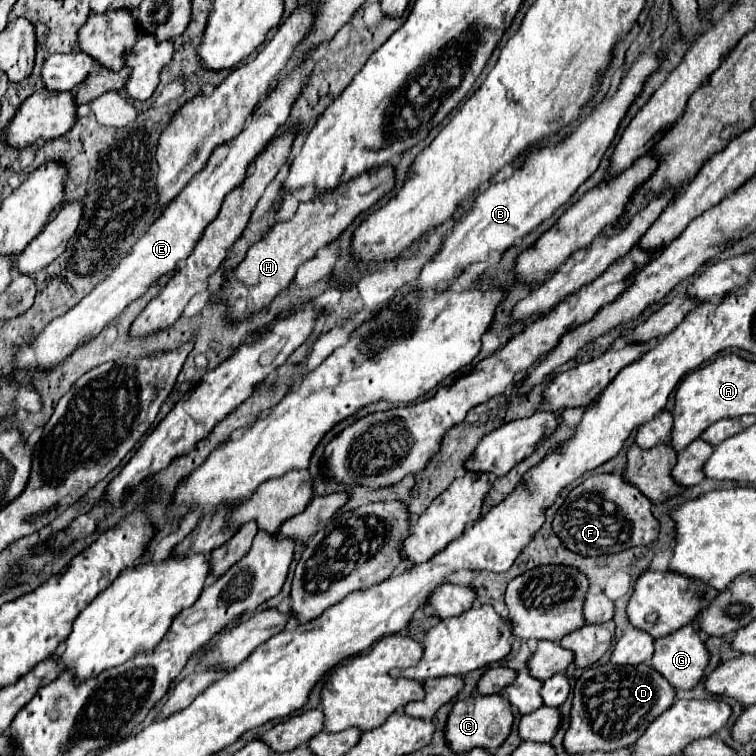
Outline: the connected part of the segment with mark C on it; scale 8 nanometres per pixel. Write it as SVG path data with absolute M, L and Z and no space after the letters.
M478 695L462 699L454 705L452 713L448 715L448 727L446 727L446 741L450 743L452 751L456 753L468 753L474 747L486 747L496 749L500 747L506 737L512 731L514 715L512 705L508 705L508 699L504 695Z

